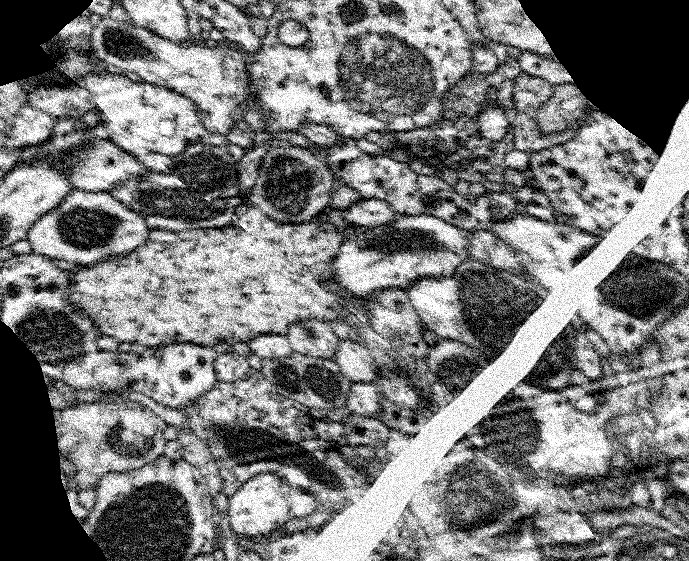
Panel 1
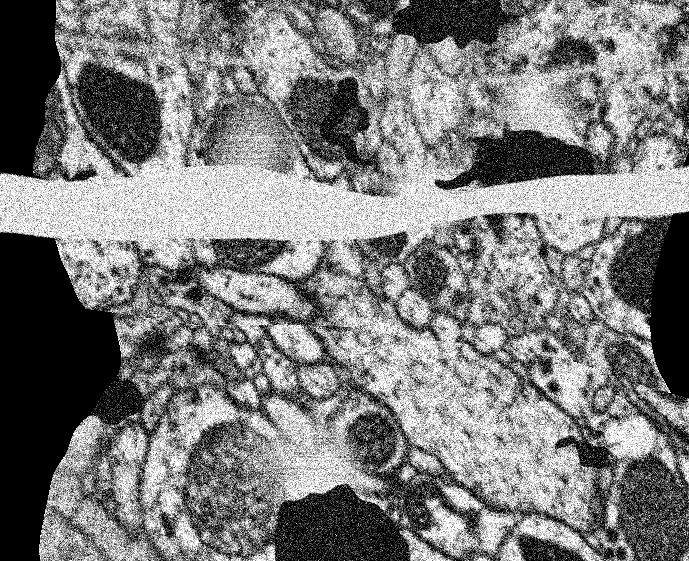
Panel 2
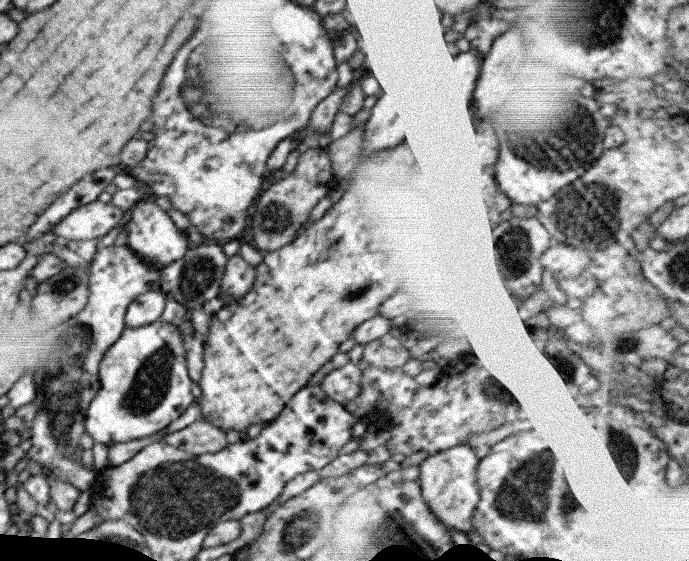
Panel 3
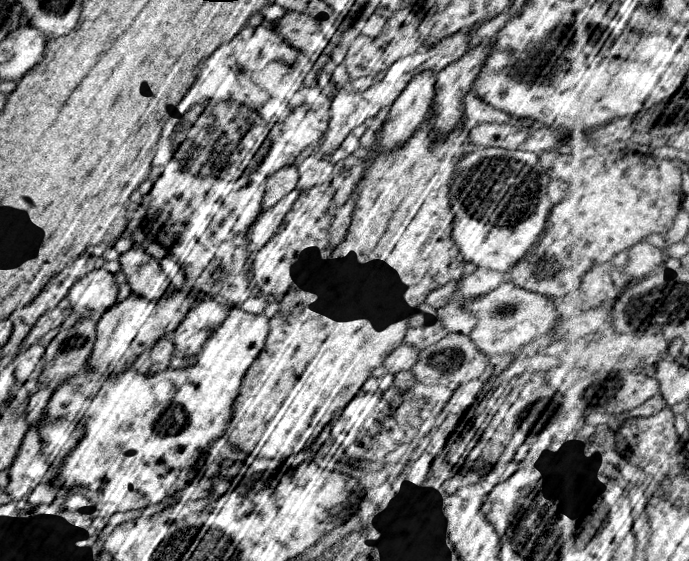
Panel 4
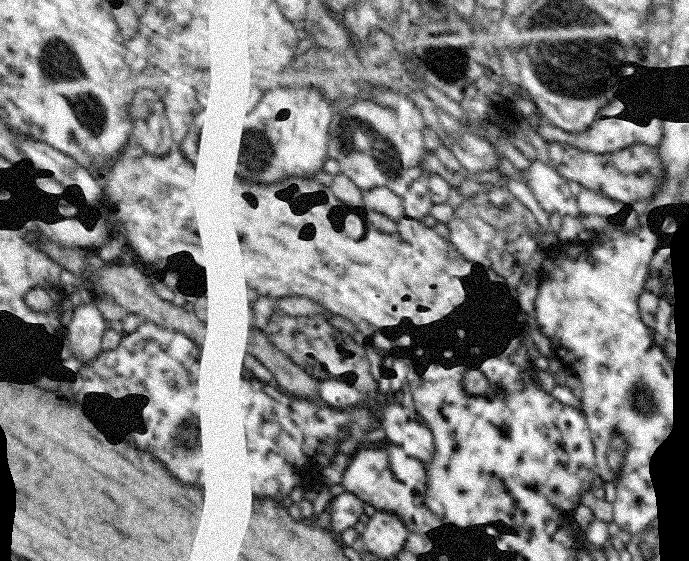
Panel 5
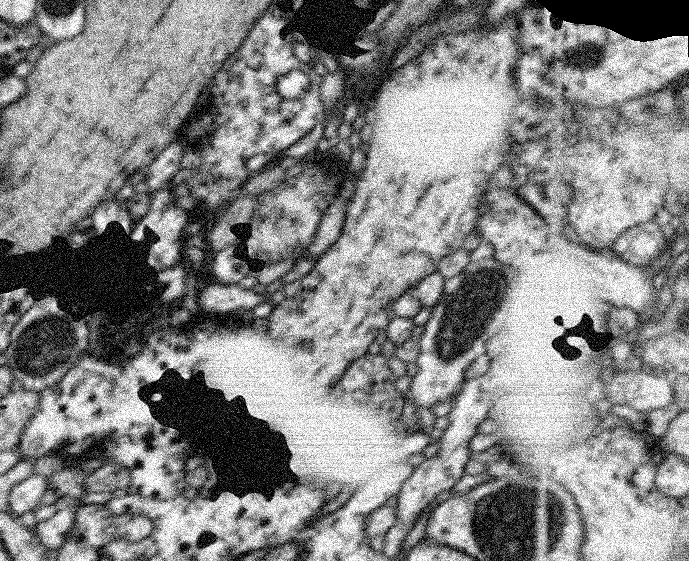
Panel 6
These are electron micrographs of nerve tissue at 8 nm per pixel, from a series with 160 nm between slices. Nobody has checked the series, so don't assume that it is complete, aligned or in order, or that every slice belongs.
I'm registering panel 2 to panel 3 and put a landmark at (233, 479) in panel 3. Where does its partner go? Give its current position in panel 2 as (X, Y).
(629, 459)

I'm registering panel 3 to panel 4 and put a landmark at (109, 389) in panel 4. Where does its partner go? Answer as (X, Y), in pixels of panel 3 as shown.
(117, 318)

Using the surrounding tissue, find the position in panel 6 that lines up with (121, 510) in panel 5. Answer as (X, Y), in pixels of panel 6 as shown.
(133, 57)

